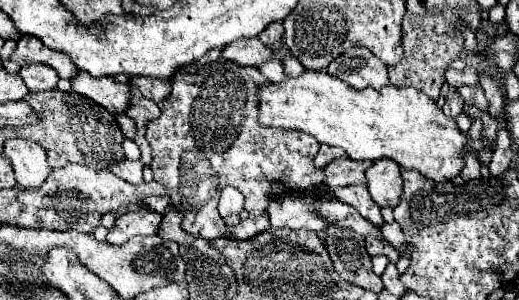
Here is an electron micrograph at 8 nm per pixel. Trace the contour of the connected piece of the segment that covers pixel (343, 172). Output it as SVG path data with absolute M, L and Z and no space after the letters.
M347 156L337 158L329 162L323 172L325 172L325 184L327 186L351 186L351 184L365 184L365 170L373 162L369 160L351 160Z

